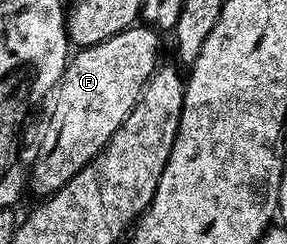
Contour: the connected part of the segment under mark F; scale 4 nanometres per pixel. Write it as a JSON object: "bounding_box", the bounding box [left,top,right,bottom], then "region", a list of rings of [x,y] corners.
{"bounding_box":[30,26,159,198],"region":[[[133,26],[94,46],[79,49],[69,59],[55,89],[52,113],[40,136],[32,168],[30,164],[31,191],[33,188],[40,198],[51,196],[107,146],[122,122],[126,122],[130,110],[134,110],[144,83],[158,67],[159,38],[155,28]]]}

